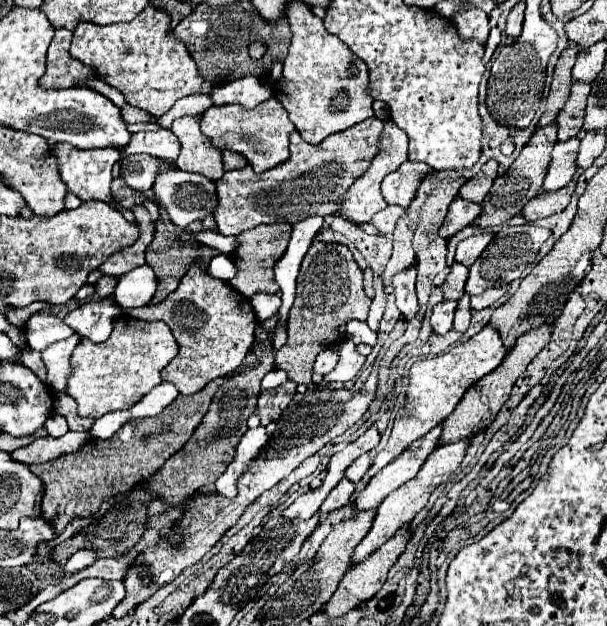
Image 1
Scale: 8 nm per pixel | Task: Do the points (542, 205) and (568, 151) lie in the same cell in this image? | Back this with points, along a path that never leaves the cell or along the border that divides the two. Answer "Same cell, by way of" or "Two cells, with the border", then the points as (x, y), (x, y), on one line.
Two cells, with the border (543, 192), (558, 191), (558, 189), (563, 189), (568, 183), (571, 183), (574, 179), (576, 179)

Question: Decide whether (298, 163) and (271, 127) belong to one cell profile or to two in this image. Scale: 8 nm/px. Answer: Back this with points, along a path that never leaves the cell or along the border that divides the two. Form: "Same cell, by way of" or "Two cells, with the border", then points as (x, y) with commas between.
Two cells, with the border (249, 164), (257, 174), (265, 173), (278, 165), (282, 165), (283, 162), (290, 159), (290, 135), (297, 132)

